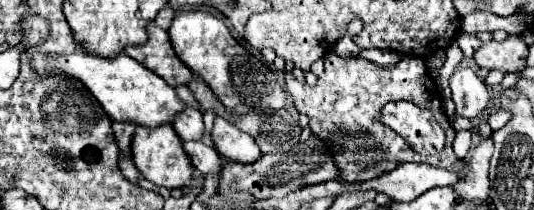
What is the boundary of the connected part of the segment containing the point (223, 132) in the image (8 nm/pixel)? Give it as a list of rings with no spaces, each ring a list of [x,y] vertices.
[[[223,117],[215,119],[213,131],[211,131],[215,149],[227,159],[227,161],[235,161],[235,163],[255,163],[261,153],[257,143],[253,141],[251,135],[243,133],[239,127],[235,127],[233,123],[229,123]]]

